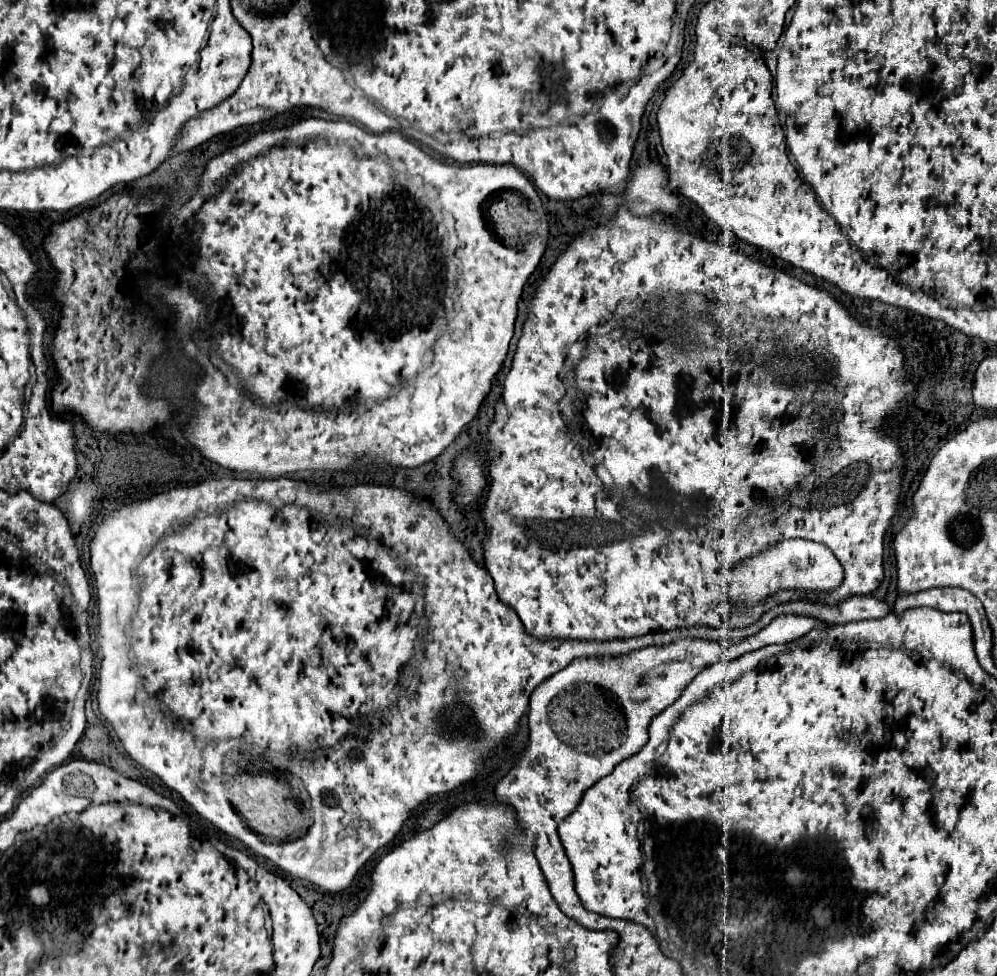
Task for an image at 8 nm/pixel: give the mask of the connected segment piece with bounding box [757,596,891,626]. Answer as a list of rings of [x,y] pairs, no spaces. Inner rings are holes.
[[[853,596],[851,600],[845,600],[843,604],[835,608],[819,606],[819,604],[807,604],[807,602],[789,602],[775,606],[769,610],[757,626],[767,626],[769,620],[775,620],[781,614],[797,614],[797,616],[811,616],[825,624],[847,624],[853,620],[867,620],[867,618],[885,618],[891,612],[889,604],[885,600],[877,600],[873,596]]]

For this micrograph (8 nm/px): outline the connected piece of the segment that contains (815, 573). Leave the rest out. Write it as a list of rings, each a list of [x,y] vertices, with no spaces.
[[[787,538],[763,552],[757,552],[729,570],[723,570],[725,600],[733,608],[753,608],[777,594],[779,590],[811,590],[811,592],[831,592],[843,582],[843,566],[835,554],[825,546],[803,538]]]

